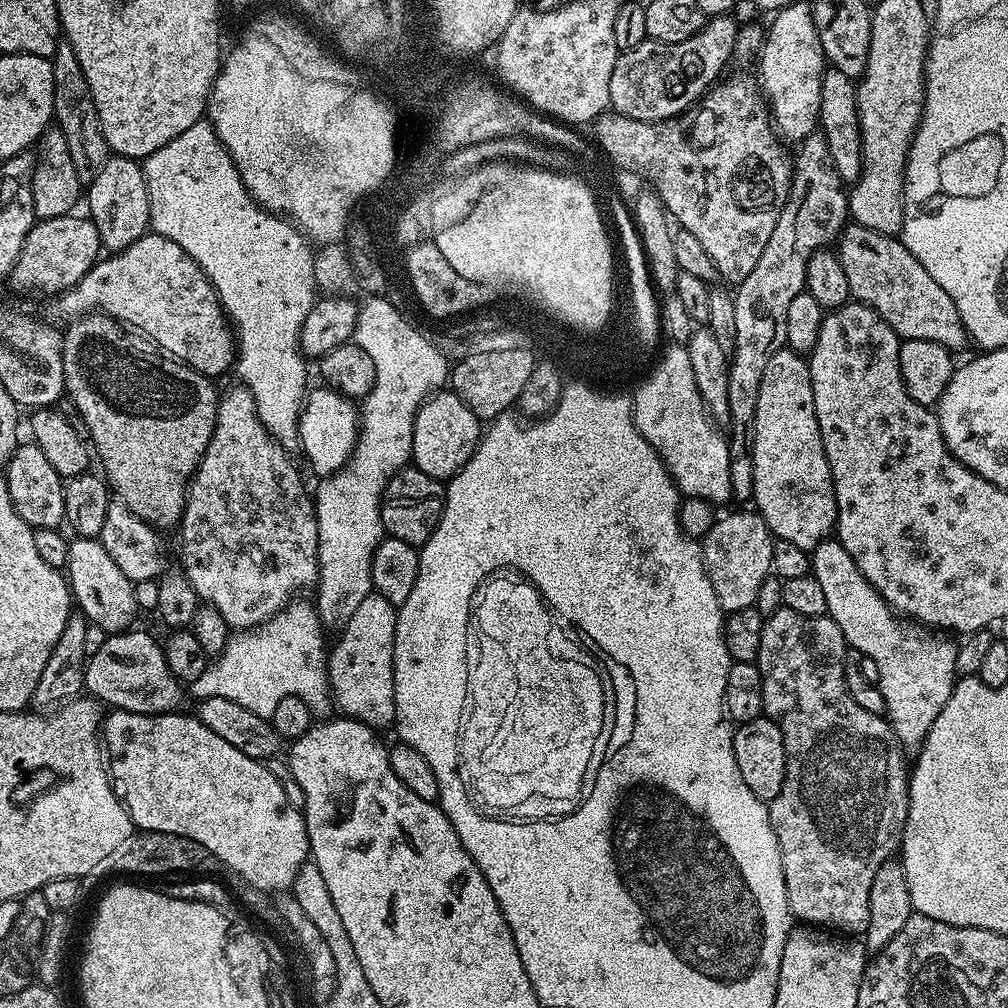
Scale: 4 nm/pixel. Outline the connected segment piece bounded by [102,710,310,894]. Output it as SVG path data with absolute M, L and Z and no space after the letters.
M112 710L109 713L109 716L107 713L102 720L102 744L106 749L107 759L110 761L110 776L122 793L122 803L128 809L128 817L132 819L133 825L139 831L178 834L182 838L194 838L194 842L198 842L198 846L202 846L211 859L213 856L214 859L221 860L227 871L237 872L239 876L246 878L246 882L250 882L250 886L257 888L261 894L268 894L268 892L287 893L291 889L294 874L298 874L298 870L310 856L308 831L306 830L303 811L290 806L290 798L286 798L284 781L276 777L267 763L265 765L259 764L252 757L255 755L238 750L238 746L230 746L230 742L218 738L218 734L214 734L214 730L210 730L192 714L180 716L179 711L174 711L162 712L159 716L147 716L137 712L121 712L119 710Z

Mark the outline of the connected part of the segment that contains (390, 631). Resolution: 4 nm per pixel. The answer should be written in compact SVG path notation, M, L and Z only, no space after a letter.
M378 595L362 598L358 610L350 614L350 622L339 629L340 641L331 645L328 656L328 687L333 705L341 708L345 717L360 720L377 730L391 729L396 723L396 699L394 698L394 630L396 629L397 605L386 602Z

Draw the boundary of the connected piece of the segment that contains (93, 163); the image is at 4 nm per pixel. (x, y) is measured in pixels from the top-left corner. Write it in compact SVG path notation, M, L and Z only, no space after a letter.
M62 40L51 61L55 84L53 117L66 138L67 152L74 161L81 185L87 186L108 161L110 149L102 134L101 120L98 118L97 107L94 106L93 95L90 94L89 83L86 82L73 47Z

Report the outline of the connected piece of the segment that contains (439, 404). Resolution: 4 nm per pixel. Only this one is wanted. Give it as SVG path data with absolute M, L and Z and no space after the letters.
M441 390L425 400L414 422L414 442L411 463L422 469L430 478L447 482L457 476L474 454L482 435L481 421L451 390Z

